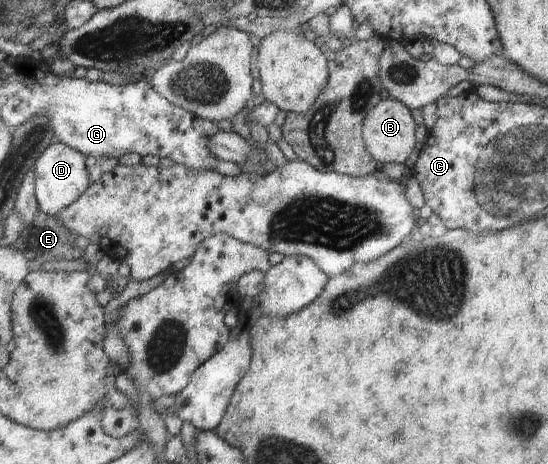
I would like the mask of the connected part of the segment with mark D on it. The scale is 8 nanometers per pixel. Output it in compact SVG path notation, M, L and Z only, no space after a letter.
M60 141L43 152L37 160L35 173L36 198L40 211L50 216L59 215L65 208L80 200L93 184L92 174L88 168L88 156Z

